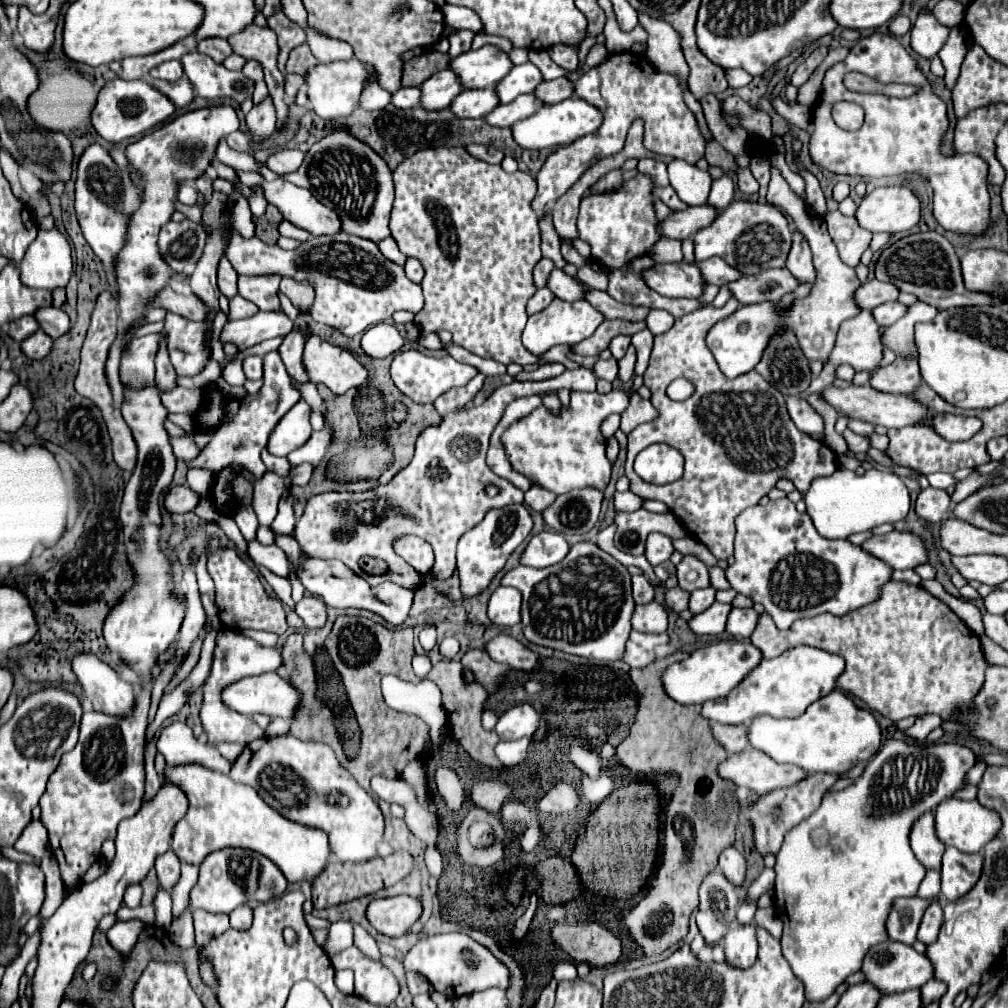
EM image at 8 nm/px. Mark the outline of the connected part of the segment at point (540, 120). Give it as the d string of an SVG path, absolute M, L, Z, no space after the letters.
M575 96L563 100L563 104L553 104L553 106L543 106L535 116L529 116L527 120L519 120L511 126L513 140L527 150L541 150L541 148L555 148L561 144L571 144L573 140L595 132L601 126L603 114L589 106L585 100L579 100Z

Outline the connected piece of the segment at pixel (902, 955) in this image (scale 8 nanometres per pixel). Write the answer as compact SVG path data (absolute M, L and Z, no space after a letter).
M885 940L883 944L877 944L875 948L869 948L867 956L863 958L861 972L865 976L865 982L875 984L875 988L879 988L879 992L883 992L883 994L903 992L903 990L911 990L911 988L921 988L927 980L933 978L931 962L923 954L915 952L907 944L893 942L893 940Z

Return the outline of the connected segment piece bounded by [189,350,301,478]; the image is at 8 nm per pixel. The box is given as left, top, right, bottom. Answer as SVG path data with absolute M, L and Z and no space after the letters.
M277 350L263 356L263 370L265 370L263 388L259 390L259 394L247 396L247 398L241 400L241 408L239 408L237 416L231 422L225 422L217 428L211 442L199 452L197 458L193 458L189 462L189 468L203 468L203 470L213 470L215 472L215 470L219 470L223 466L229 466L229 464L241 464L255 478L261 478L261 474L265 472L265 466L261 462L261 450L265 448L265 444L269 440L269 434L273 432L277 422L283 418L283 414L287 410L291 410L297 404L297 400L301 398L299 392L291 386L291 380L285 372L283 360L281 360Z

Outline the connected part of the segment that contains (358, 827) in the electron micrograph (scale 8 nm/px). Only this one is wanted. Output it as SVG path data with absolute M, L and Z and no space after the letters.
M291 734L285 736L263 736L243 748L239 758L231 764L231 774L235 782L243 782L253 786L263 802L271 808L275 808L283 818L291 822L299 822L303 826L319 828L327 832L329 844L331 844L331 854L341 860L341 862L363 862L371 860L377 856L375 846L377 842L383 840L385 834L385 820L383 814L377 806L377 802L355 782L355 778L339 764L335 758L331 746L323 742L313 742L313 740L299 740Z

